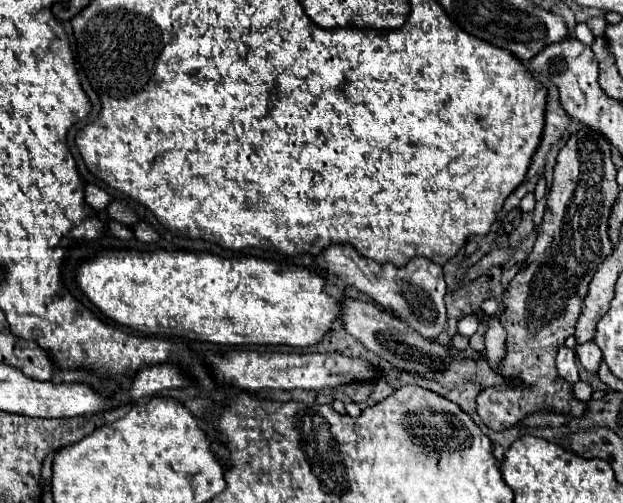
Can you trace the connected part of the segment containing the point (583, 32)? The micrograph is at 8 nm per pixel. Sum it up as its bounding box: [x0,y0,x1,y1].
[574,23,594,45]

